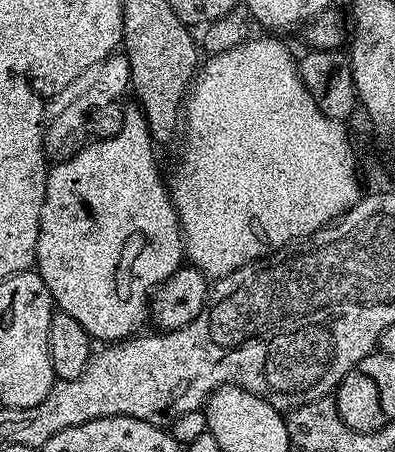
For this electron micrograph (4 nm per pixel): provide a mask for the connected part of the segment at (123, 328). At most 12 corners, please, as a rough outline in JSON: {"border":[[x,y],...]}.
{"border":[[142,109],[46,173],[57,311],[133,337],[184,264]]}

